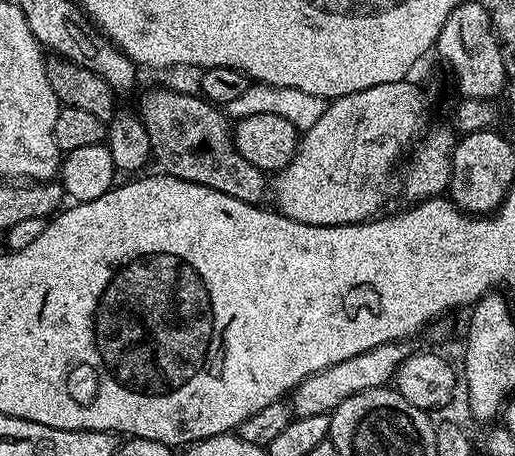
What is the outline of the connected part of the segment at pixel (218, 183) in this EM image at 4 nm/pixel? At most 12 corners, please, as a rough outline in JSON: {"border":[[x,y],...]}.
{"border":[[201,95],[146,96],[153,163],[261,205],[268,176]]}

